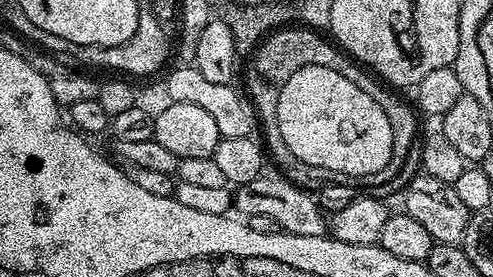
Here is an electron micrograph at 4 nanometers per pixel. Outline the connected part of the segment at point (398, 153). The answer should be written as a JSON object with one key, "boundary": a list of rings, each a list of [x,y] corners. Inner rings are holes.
{"boundary":[[[286,25],[276,31],[269,32],[257,44],[255,54],[252,56],[252,58],[254,57],[252,66],[259,73],[263,73],[263,77],[269,83],[278,85],[285,83],[287,77],[291,77],[291,73],[295,73],[299,69],[310,67],[311,65],[335,67],[339,73],[343,73],[343,77],[347,77],[347,81],[355,81],[355,85],[359,85],[359,89],[363,89],[363,93],[367,93],[371,97],[371,101],[375,101],[379,106],[385,108],[387,121],[391,121],[391,141],[393,142],[391,160],[393,160],[393,167],[389,167],[389,171],[393,171],[393,176],[398,176],[399,172],[406,170],[407,165],[405,165],[405,162],[409,159],[409,150],[412,147],[414,150],[415,144],[419,139],[419,134],[417,135],[418,112],[410,104],[409,108],[397,96],[400,94],[396,90],[390,89],[384,82],[374,78],[362,64],[350,58],[340,47],[330,42],[324,34],[321,36],[319,32],[308,31],[307,28],[301,26]]]}

